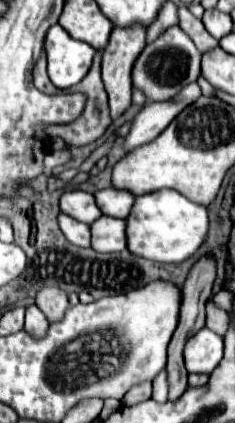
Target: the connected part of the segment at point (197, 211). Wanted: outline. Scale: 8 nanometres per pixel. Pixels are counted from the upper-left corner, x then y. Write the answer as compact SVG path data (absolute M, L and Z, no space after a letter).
M172 189L152 191L136 197L132 211L126 219L128 251L158 263L182 263L204 243L208 233L208 211L206 207L192 203L184 195Z

